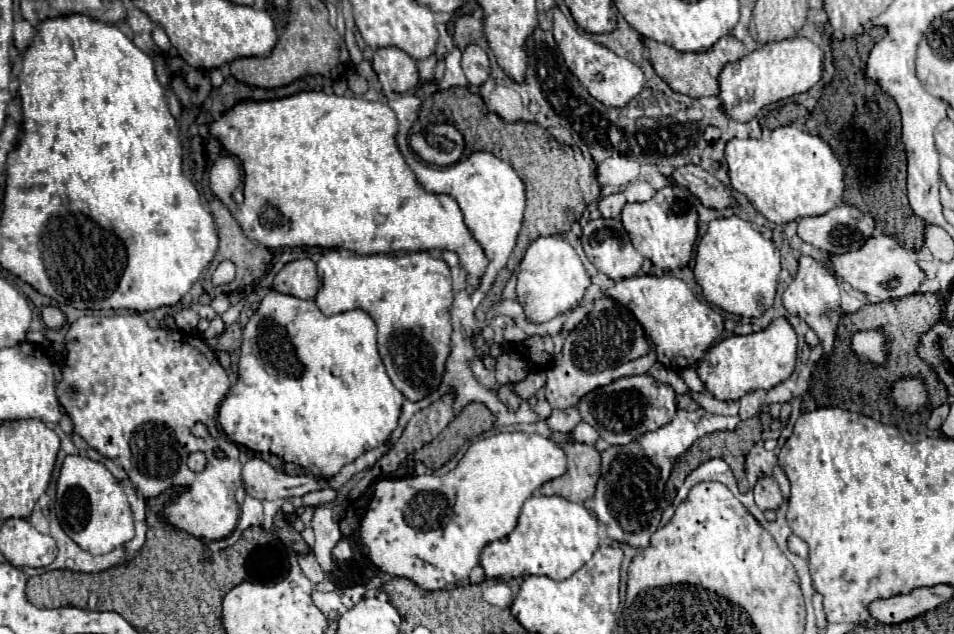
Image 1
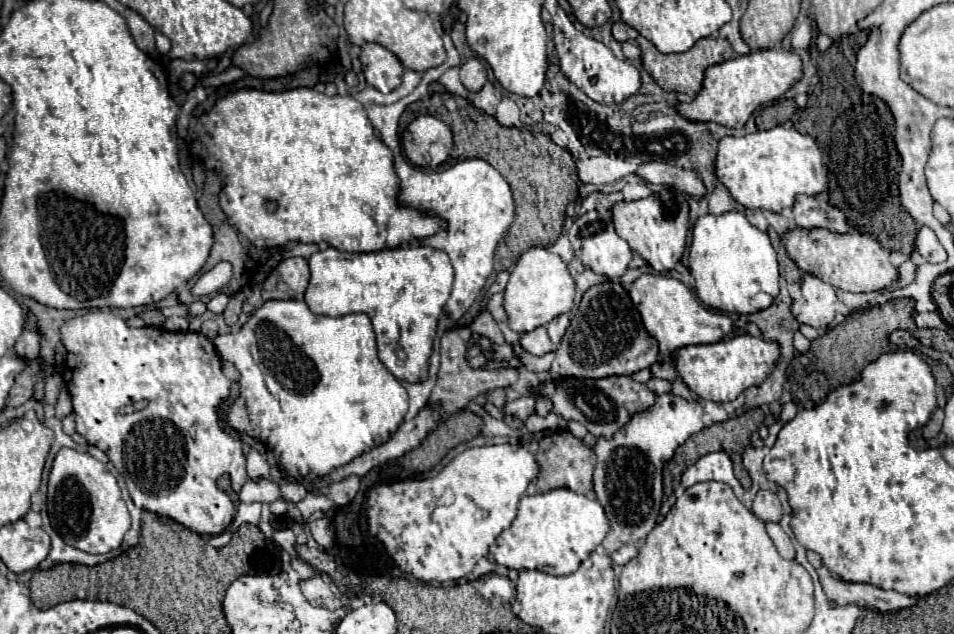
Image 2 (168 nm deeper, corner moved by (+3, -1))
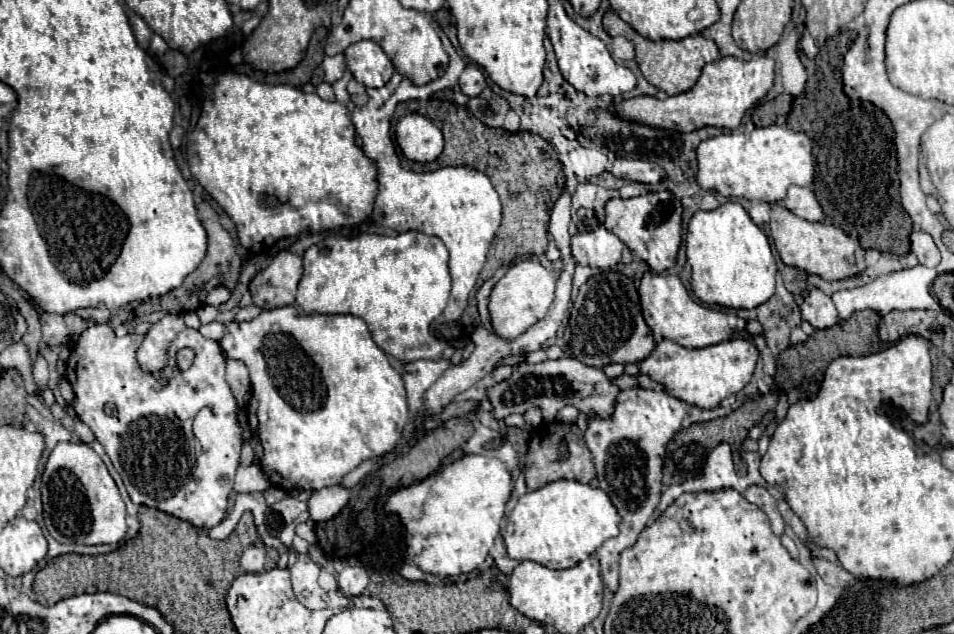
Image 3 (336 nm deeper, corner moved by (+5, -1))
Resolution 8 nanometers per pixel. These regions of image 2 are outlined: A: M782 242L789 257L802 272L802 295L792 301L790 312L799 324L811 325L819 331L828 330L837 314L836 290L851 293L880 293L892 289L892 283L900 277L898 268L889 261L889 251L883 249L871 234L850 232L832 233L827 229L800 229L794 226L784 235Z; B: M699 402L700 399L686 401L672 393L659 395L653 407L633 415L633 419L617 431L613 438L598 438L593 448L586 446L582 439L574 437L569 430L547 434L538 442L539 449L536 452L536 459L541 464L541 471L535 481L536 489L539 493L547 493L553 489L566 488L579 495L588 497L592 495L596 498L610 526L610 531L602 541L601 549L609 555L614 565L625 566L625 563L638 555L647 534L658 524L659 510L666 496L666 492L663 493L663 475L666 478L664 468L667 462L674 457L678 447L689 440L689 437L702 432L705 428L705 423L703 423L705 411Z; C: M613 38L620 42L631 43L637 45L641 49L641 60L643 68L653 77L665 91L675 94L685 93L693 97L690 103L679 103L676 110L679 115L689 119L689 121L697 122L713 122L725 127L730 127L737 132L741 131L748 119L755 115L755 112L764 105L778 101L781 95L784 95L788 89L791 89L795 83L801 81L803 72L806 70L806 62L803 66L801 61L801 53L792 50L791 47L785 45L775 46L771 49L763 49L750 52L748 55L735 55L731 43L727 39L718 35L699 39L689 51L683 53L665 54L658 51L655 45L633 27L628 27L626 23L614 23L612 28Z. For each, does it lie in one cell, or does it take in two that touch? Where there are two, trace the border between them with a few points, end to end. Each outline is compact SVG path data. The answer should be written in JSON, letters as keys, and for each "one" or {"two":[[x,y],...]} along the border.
{"A":{"two":[[804,273],[810,272],[837,288]]},"B":{"two":[[592,448],[595,456],[592,495]]},"C":{"two":[[734,55],[721,62],[712,64],[704,72],[701,88],[693,98]]}}

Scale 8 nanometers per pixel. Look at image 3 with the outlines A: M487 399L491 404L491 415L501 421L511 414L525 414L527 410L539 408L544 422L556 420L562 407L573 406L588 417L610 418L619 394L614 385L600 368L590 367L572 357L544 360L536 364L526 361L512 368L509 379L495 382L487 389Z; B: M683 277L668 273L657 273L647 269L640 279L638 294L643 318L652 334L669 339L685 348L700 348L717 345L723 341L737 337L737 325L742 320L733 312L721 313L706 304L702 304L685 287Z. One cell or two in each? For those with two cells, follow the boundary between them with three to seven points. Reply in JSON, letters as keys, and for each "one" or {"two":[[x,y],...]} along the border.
{"A":"one","B":"one"}

